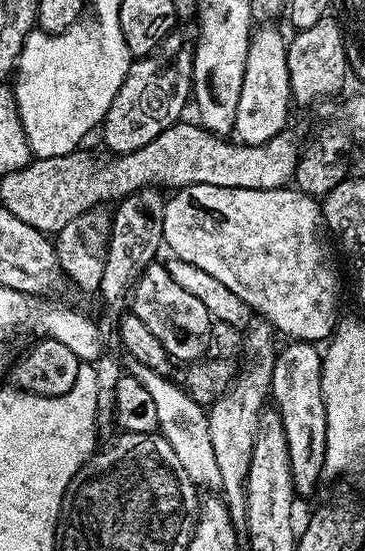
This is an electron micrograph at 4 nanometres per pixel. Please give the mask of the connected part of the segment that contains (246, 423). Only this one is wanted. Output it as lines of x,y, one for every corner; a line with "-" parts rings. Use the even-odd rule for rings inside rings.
263,319
256,320
246,330
247,342
243,345
246,361
238,368
234,380
223,394
219,395
206,410
209,421
210,438
217,457
218,470
223,484
221,496
227,505
227,513
236,527
247,524
247,476
249,459
253,459
253,439
257,439
259,415
269,401
271,376
275,366
276,330

